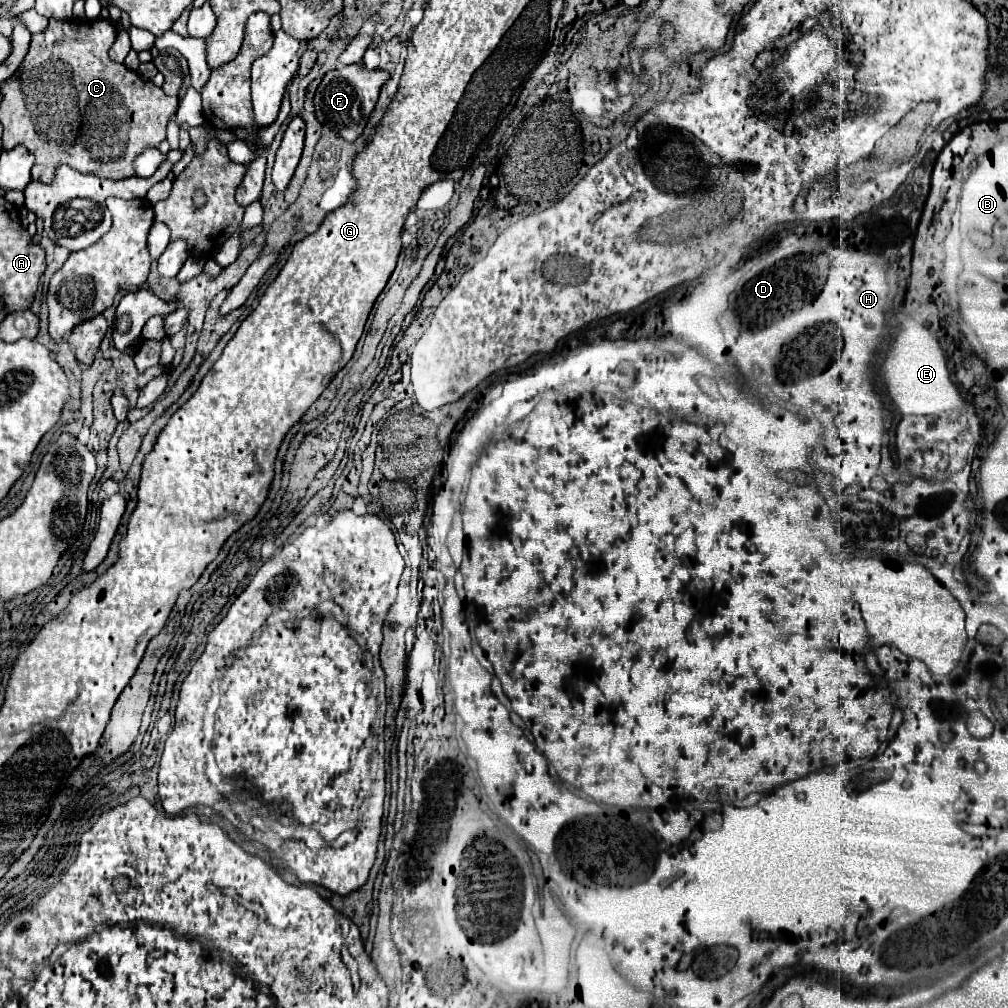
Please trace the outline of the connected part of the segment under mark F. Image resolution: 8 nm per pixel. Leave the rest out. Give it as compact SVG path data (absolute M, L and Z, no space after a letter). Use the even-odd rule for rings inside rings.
M361 63L329 71L315 93L315 113L317 113L319 123L337 131L345 141L355 141L363 133L367 119L377 103L381 85L387 79L389 79L387 71L381 71L381 69L369 71Z

